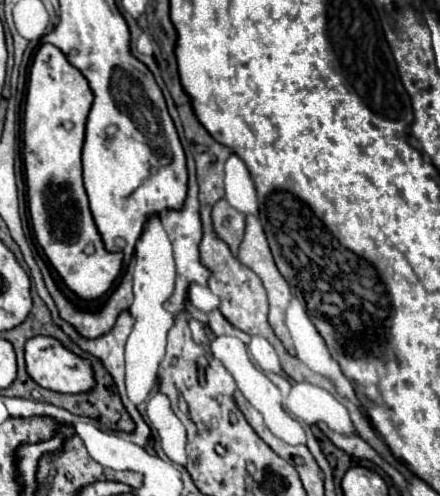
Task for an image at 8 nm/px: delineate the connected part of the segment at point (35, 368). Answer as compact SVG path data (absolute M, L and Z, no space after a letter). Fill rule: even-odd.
M33 337L25 345L25 363L27 373L33 381L37 381L41 387L57 391L57 393L85 393L95 387L95 371L89 359L83 359L61 345L55 337Z

